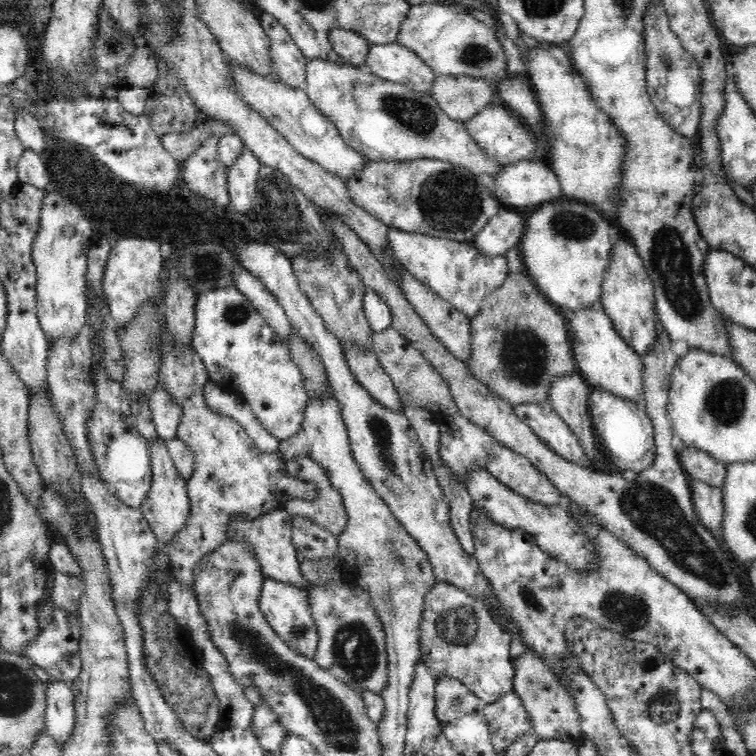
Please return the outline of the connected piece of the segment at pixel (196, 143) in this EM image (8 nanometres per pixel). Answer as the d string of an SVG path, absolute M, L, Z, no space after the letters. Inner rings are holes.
M208 119L208 124L200 123L187 133L170 133L160 136L164 150L169 152L179 163L185 161L208 137L226 133L235 133L233 128L224 126L219 120Z

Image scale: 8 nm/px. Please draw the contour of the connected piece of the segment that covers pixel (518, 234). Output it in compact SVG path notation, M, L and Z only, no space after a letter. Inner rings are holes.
M503 207L499 210L498 214L488 221L488 224L482 228L475 236L473 243L474 246L482 254L487 256L501 256L506 255L510 248L518 246L522 238L525 228L525 221L522 216L514 210L514 208Z

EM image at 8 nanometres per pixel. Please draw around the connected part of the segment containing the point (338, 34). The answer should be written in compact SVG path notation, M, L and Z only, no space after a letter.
M335 26L330 30L329 41L335 52L355 67L365 66L371 44L357 32Z

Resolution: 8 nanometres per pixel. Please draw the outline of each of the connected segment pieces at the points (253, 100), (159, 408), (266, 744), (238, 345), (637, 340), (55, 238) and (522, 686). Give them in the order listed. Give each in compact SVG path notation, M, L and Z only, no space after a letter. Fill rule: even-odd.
M230 62L230 75L248 107L260 113L302 156L313 160L344 181L350 176L356 176L364 168L364 164L367 163L366 158L350 148L334 122L309 101L305 87L296 89L288 87L274 78L260 76L249 68L242 68L232 62Z
M159 383L151 394L149 406L159 438L164 441L176 439L183 409L174 403L172 395L162 384Z
M263 702L254 708L252 728L258 741L260 741L262 749L267 753L279 751L282 742L290 735L286 727L281 725L277 714L272 712L269 705Z
M235 286L220 290L204 290L195 298L196 320L192 347L203 360L209 380L222 386L224 390L238 392L242 400L250 405L262 426L278 440L284 441L295 435L301 427L304 411L308 408L310 399L300 367L293 361L288 344L274 333L252 302Z
M618 235L615 244L612 244L610 254L611 260L602 284L603 309L610 316L618 335L635 350L638 356L644 358L657 338L655 289L633 242L619 239Z
M45 194L41 203L39 229L31 246L37 273L37 316L48 344L62 338L72 342L85 332L87 324L87 258L92 246L92 230L84 212L62 194Z
M526 649L513 662L513 691L521 698L526 712L529 714L533 731L540 740L560 740L562 742L578 742L582 738L580 715L576 710L574 699L566 685L554 675L545 660L532 649Z

